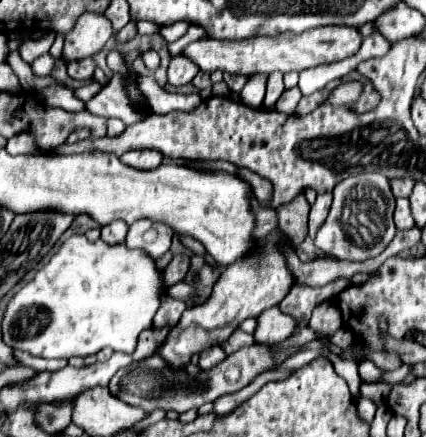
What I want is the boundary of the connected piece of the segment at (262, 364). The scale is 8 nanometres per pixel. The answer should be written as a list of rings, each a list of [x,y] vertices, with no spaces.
[[[251,344],[251,346],[239,348],[237,352],[229,354],[229,358],[225,358],[221,364],[217,364],[215,368],[211,368],[207,372],[199,372],[197,376],[191,376],[181,368],[173,370],[159,354],[153,354],[145,360],[139,360],[139,362],[133,362],[133,364],[121,368],[111,378],[109,390],[113,392],[113,396],[123,400],[125,404],[139,406],[145,412],[173,410],[177,414],[183,414],[187,410],[207,404],[207,402],[215,402],[219,396],[233,394],[233,392],[245,388],[259,374],[279,368],[287,358],[291,358],[297,352],[301,352],[301,346],[289,346],[289,348],[275,350],[271,344]]]

